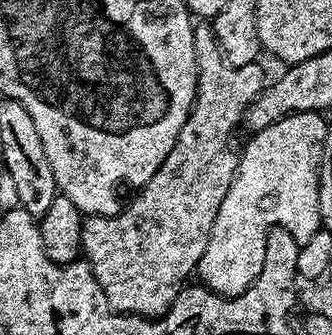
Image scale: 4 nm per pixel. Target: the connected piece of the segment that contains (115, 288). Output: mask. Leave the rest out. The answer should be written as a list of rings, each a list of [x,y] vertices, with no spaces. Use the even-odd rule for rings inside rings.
[[[197,24],[193,28],[193,39],[195,40],[195,56],[197,57],[197,95],[193,101],[191,112],[187,116],[187,120],[183,124],[183,128],[179,128],[179,136],[175,140],[175,144],[171,148],[171,152],[167,156],[167,160],[163,160],[163,164],[155,172],[155,176],[140,191],[141,194],[133,203],[126,205],[121,213],[114,214],[112,218],[95,214],[86,217],[81,223],[81,252],[84,261],[88,262],[91,272],[95,276],[95,280],[99,280],[99,288],[103,288],[103,296],[107,296],[109,307],[116,310],[119,314],[138,314],[141,318],[160,318],[166,314],[171,308],[171,304],[175,300],[175,296],[186,285],[188,274],[192,275],[196,271],[199,260],[203,256],[203,252],[207,248],[207,240],[213,231],[215,224],[215,216],[219,212],[219,204],[223,204],[223,196],[227,196],[227,188],[231,188],[233,178],[237,174],[237,163],[239,161],[238,151],[233,151],[233,133],[236,132],[237,126],[242,125],[245,110],[249,104],[256,100],[261,91],[267,85],[267,77],[260,70],[257,62],[252,62],[246,66],[232,66],[222,55],[217,37],[213,35],[212,25]]]

